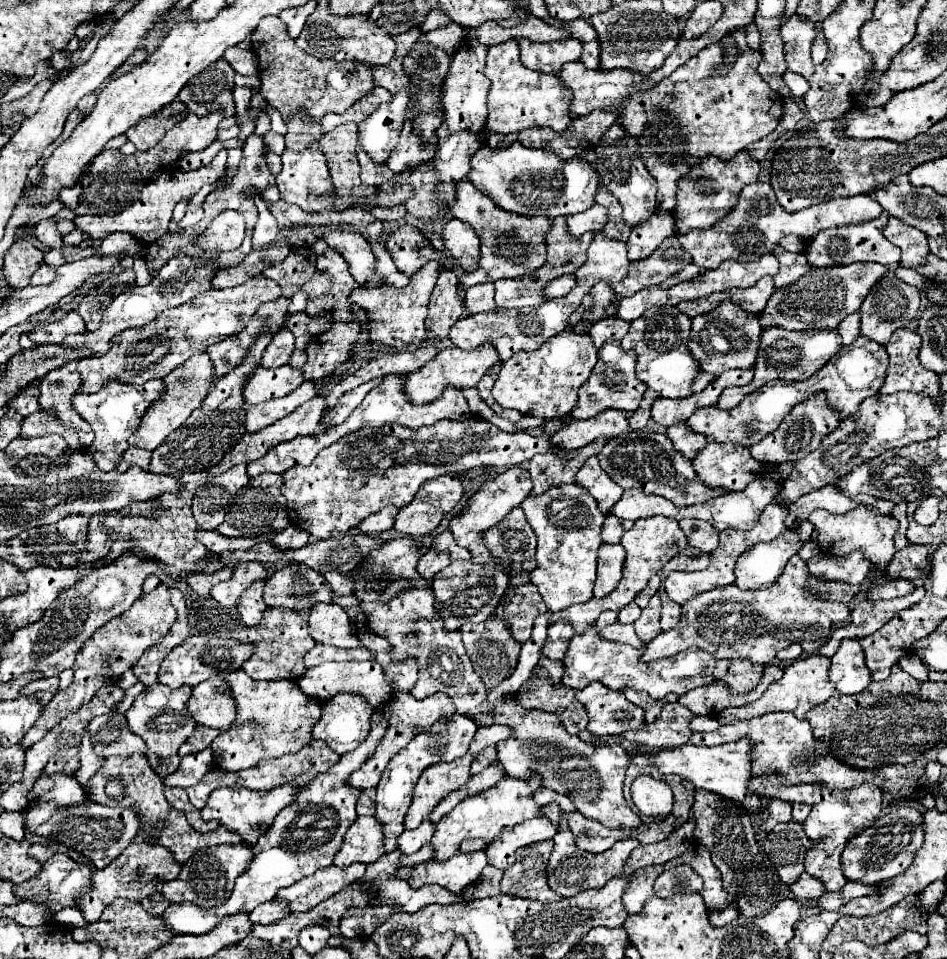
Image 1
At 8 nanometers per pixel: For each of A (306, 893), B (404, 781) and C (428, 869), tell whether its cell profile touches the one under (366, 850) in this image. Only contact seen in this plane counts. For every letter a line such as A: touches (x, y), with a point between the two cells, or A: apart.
A: touches (349, 866)
B: touches (383, 832)
C: apart

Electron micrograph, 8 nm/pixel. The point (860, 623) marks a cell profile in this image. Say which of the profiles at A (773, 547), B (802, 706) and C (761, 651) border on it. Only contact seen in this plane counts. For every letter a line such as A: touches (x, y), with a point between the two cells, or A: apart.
A: apart
B: touches (823, 655)
C: touches (827, 640)

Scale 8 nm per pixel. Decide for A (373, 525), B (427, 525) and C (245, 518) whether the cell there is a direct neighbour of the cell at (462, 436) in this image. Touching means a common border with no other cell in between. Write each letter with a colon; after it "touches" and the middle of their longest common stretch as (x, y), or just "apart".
A: touches (375, 512)
B: touches (425, 482)
C: touches (284, 498)

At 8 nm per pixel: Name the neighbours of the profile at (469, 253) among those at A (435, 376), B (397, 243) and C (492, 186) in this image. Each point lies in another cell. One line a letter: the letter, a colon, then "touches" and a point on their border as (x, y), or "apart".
A: apart
B: touches (451, 259)
C: apart

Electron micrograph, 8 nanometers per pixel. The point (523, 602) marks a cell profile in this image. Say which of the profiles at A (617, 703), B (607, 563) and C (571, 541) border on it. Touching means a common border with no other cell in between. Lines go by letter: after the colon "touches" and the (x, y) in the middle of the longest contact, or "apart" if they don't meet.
A: apart
B: apart
C: touches (538, 592)

